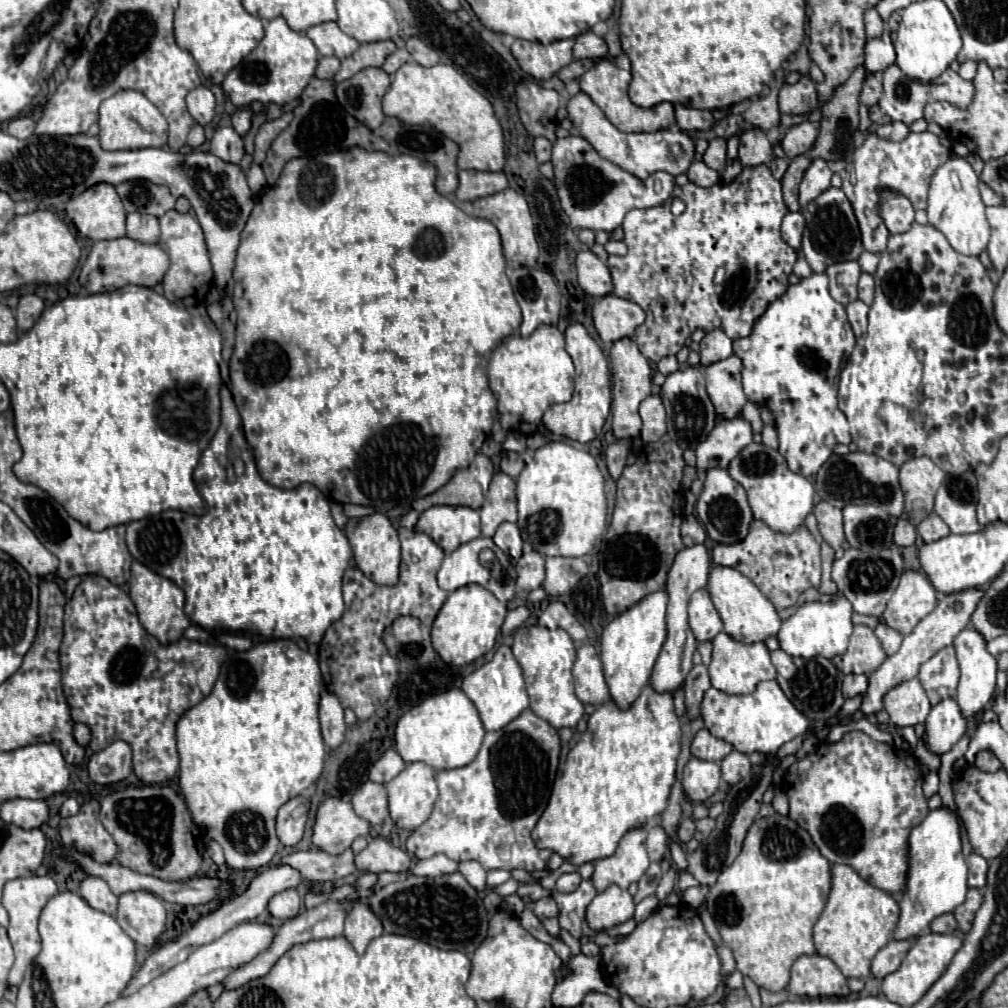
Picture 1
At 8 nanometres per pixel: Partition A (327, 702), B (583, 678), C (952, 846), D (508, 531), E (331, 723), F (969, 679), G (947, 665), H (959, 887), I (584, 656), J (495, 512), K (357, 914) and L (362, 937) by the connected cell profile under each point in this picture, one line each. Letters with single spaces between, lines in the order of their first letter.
A E
B I
C H
D
F
G
J
K L

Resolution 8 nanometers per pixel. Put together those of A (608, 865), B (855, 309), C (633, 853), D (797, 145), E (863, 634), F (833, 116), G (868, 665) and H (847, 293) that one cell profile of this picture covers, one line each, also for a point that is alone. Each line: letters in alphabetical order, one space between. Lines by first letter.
A C
B
D
E G
F
H

